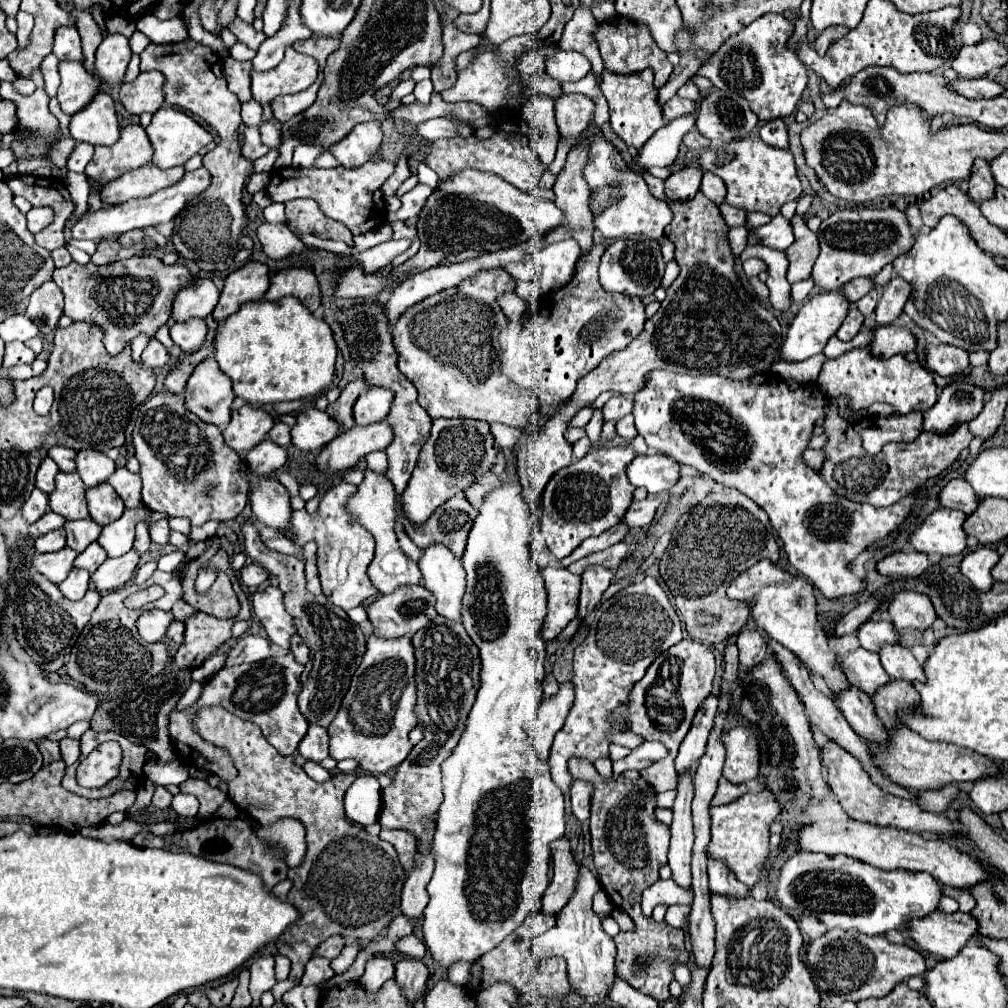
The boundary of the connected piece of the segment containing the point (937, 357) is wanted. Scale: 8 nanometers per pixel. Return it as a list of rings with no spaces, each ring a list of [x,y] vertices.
[[[928,344],[926,364],[932,372],[940,376],[954,376],[954,374],[962,374],[970,370],[966,350],[956,348],[952,344]]]

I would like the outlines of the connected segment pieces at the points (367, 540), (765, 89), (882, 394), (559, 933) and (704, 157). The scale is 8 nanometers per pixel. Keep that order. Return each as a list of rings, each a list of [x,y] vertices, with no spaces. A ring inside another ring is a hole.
[[[338,482],[334,484],[320,500],[320,512],[316,518],[312,518],[306,510],[292,512],[290,526],[286,530],[288,538],[294,540],[294,544],[304,546],[308,540],[316,540],[318,544],[318,576],[320,576],[320,586],[322,594],[326,596],[328,602],[340,606],[342,610],[350,610],[354,606],[360,606],[368,598],[376,598],[380,592],[372,586],[372,582],[366,576],[366,566],[372,560],[372,536],[352,516],[348,516],[344,504],[350,494],[356,492],[356,486]]]
[[[764,14],[736,36],[730,36],[728,42],[718,48],[714,58],[698,70],[698,74],[706,76],[720,90],[740,92],[764,122],[790,116],[798,108],[800,96],[808,84],[806,66],[786,48],[792,32],[794,24],[782,14]]]
[[[854,348],[836,360],[825,360],[816,384],[831,399],[840,394],[850,396],[850,404],[856,411],[866,410],[874,402],[888,402],[896,412],[924,412],[932,408],[938,398],[934,378],[924,366],[908,362],[902,354],[892,356],[890,360],[876,360],[874,356],[868,356],[866,348]]]
[[[582,866],[582,874],[578,880],[578,890],[572,896],[572,900],[562,908],[562,912],[556,918],[556,926],[550,928],[546,934],[534,940],[532,952],[536,956],[550,956],[560,954],[568,962],[568,980],[578,990],[578,994],[588,1002],[596,1004],[602,998],[606,998],[608,988],[614,980],[614,956],[616,946],[614,940],[602,930],[598,914],[592,910],[592,896],[600,890],[600,882],[588,868]]]
[[[742,138],[736,142],[710,144],[700,154],[700,166],[720,176],[728,188],[726,202],[744,208],[748,212],[758,210],[770,216],[780,212],[780,206],[788,200],[798,200],[802,196],[802,182],[796,174],[794,158],[788,150],[778,150],[764,144],[760,138]]]

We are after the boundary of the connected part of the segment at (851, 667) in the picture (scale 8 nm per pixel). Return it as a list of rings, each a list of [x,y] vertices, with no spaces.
[[[856,648],[848,654],[844,654],[842,658],[838,658],[838,662],[840,662],[838,666],[846,674],[848,682],[856,684],[858,688],[864,688],[864,692],[868,692],[870,696],[876,688],[880,688],[880,684],[886,684],[890,680],[890,676],[884,672],[876,652]]]

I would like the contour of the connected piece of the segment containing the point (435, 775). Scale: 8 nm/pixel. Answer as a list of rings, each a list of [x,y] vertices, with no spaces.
[[[436,616],[428,626],[412,638],[416,650],[416,684],[418,708],[416,714],[424,726],[424,738],[414,746],[410,756],[398,766],[392,784],[382,789],[382,812],[378,822],[388,830],[406,830],[416,838],[414,866],[420,866],[422,854],[428,852],[434,836],[432,822],[442,804],[442,774],[440,764],[454,752],[458,738],[466,728],[470,708],[480,688],[480,656],[476,644],[466,634],[460,622]]]

